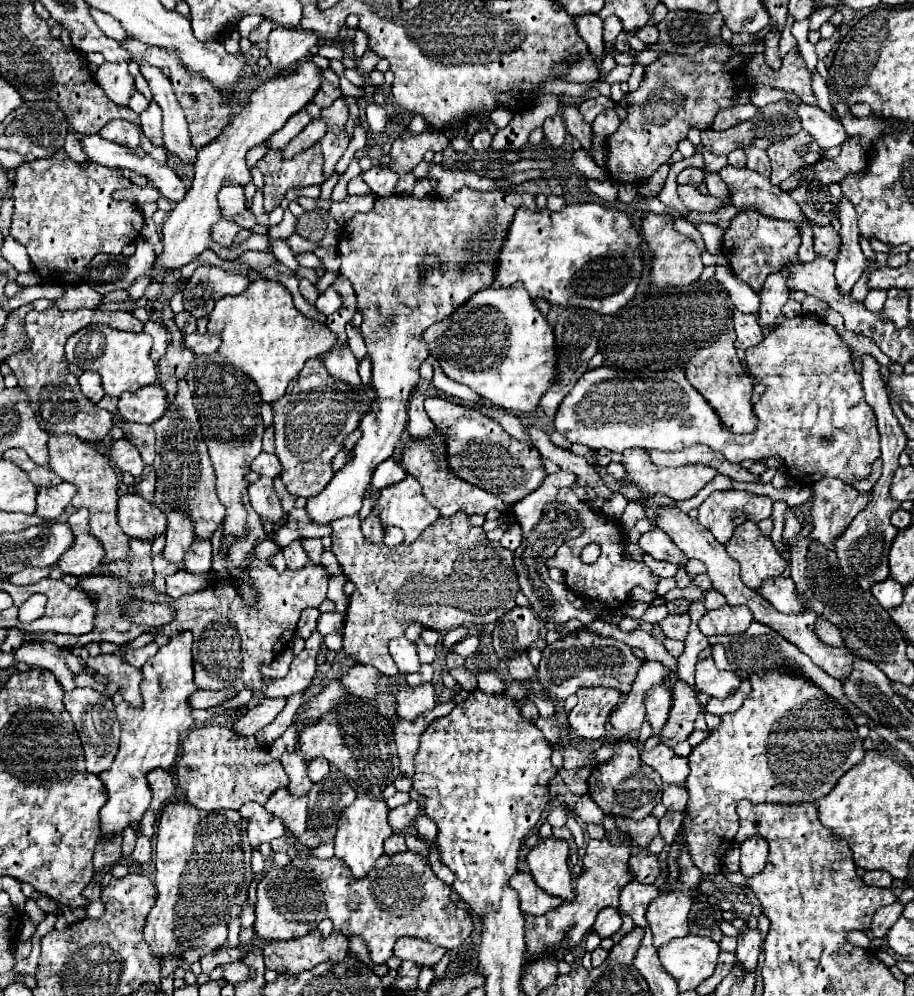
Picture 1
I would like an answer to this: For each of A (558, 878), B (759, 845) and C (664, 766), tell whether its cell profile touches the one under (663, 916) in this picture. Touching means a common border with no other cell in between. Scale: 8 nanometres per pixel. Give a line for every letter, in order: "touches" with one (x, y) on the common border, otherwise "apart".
A: apart
B: apart
C: apart

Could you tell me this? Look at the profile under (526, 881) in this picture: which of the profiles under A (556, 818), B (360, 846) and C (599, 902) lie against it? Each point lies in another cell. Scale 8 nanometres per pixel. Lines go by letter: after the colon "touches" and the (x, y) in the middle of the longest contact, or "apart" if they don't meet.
A: apart
B: apart
C: touches (544, 913)

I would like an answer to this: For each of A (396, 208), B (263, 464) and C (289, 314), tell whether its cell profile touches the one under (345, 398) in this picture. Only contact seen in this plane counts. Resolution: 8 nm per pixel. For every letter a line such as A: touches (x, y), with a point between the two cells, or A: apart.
A: touches (371, 405)
B: touches (280, 463)
C: touches (294, 378)

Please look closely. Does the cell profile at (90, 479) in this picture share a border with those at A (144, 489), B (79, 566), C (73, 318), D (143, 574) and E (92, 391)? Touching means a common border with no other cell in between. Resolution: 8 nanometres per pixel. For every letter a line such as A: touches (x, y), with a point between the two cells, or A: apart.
A: apart
B: touches (92, 534)
C: touches (75, 435)
D: touches (124, 558)
E: apart

